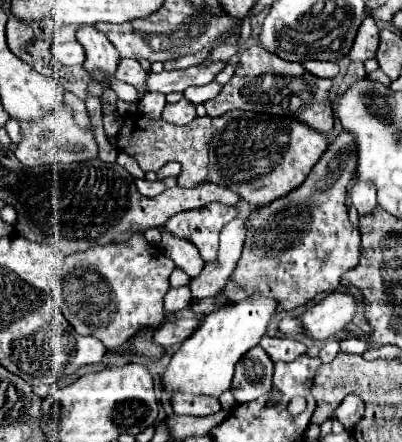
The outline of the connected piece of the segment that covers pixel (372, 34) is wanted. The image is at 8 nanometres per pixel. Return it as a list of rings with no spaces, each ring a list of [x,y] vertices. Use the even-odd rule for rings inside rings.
[[[367,17],[359,27],[355,43],[347,57],[351,61],[367,61],[367,59],[375,57],[377,47],[379,47],[379,29],[377,29],[375,21],[371,17]]]

